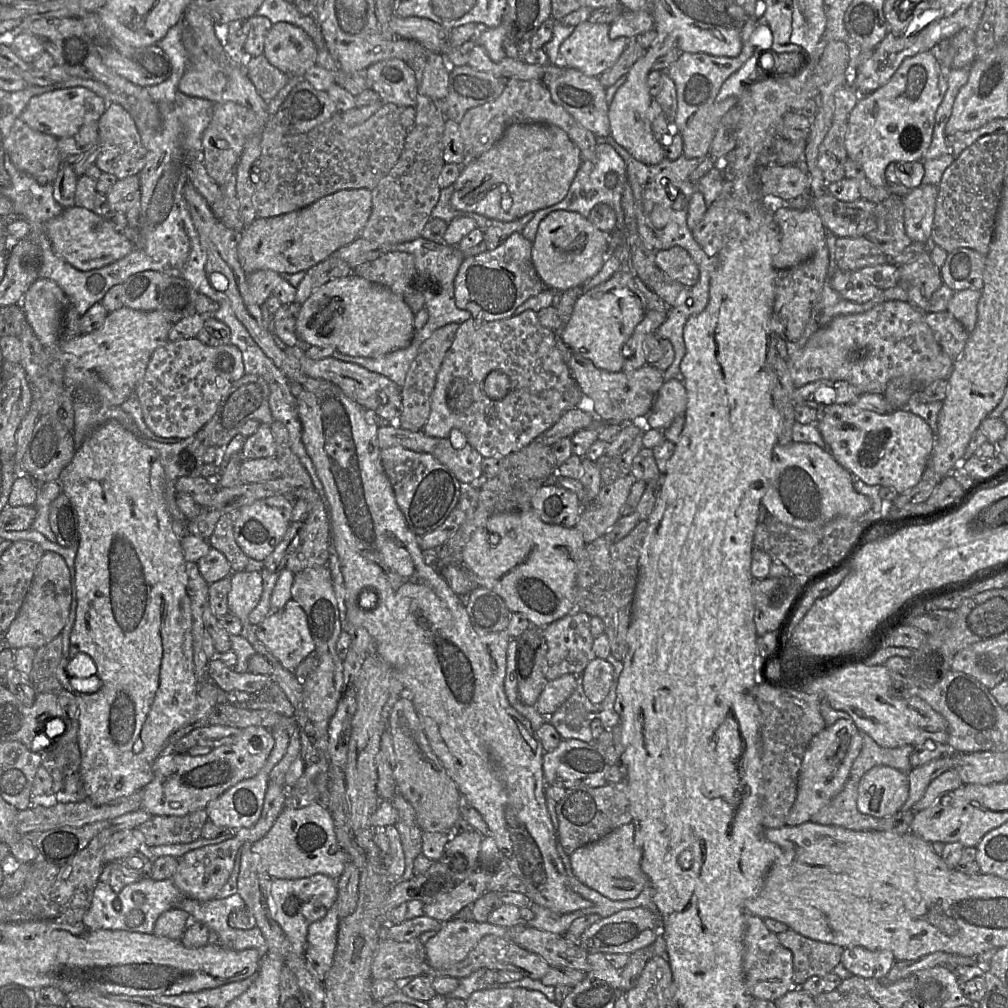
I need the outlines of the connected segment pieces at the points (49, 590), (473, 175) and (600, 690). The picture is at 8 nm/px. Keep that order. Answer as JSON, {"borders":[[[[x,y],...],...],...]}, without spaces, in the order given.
{"borders":[[[[47,551],[36,568],[32,584],[16,618],[4,632],[5,645],[13,650],[22,647],[37,650],[45,646],[59,636],[64,629],[69,618],[71,602],[72,587],[69,568],[59,554]]],[[[545,123],[513,124],[488,151],[461,166],[450,204],[456,210],[510,222],[560,202],[581,162],[579,148],[561,128]]],[[[596,657],[583,672],[584,692],[593,704],[602,703],[613,684],[614,667],[606,659]]]]}

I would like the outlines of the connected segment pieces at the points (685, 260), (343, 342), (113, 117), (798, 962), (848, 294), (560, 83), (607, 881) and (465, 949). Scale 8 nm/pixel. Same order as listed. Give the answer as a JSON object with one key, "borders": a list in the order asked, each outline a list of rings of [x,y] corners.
{"borders":[[[[673,246],[667,250],[656,251],[657,266],[670,278],[687,287],[694,286],[699,280],[699,268],[687,250]]],[[[352,273],[323,284],[297,306],[296,332],[304,346],[333,346],[349,356],[375,358],[411,344],[414,316],[403,296]]],[[[109,103],[98,121],[98,141],[100,153],[96,166],[105,173],[116,176],[119,180],[128,176],[139,175],[145,165],[146,148],[132,115],[118,103]]],[[[790,929],[777,935],[793,954],[794,987],[801,987],[813,976],[825,977],[841,963],[841,946],[812,940]]],[[[891,262],[858,271],[842,271],[836,268],[830,281],[842,300],[854,303],[870,301],[880,293],[894,288],[898,282],[898,268]]],[[[565,67],[564,73],[548,89],[552,101],[567,111],[580,126],[596,137],[610,136],[610,105],[606,102],[606,88],[599,81],[599,77],[587,76],[575,68]]],[[[623,825],[596,842],[576,849],[570,856],[572,870],[580,882],[614,900],[628,900],[650,885],[648,876],[641,869],[642,850],[635,844],[635,825]]],[[[453,918],[443,923],[437,933],[424,944],[428,965],[433,969],[444,969],[461,962],[484,936],[490,934],[507,938],[507,928],[488,922]]]]}

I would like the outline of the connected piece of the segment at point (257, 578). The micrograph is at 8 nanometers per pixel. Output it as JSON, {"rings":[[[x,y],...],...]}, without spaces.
{"rings":[[[247,571],[231,573],[231,590],[228,594],[228,608],[241,622],[242,634],[255,634],[255,626],[249,622],[249,614],[259,603],[263,591],[260,572]]]}

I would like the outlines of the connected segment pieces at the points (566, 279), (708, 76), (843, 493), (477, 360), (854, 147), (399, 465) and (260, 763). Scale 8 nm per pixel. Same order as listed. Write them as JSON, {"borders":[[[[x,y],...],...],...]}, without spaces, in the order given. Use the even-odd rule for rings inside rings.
{"borders":[[[[556,210],[544,217],[532,242],[533,265],[545,288],[566,291],[583,286],[602,269],[608,256],[610,233],[596,228],[577,212]]],[[[748,18],[741,31],[742,50],[734,58],[712,56],[706,53],[682,53],[679,59],[667,70],[667,74],[676,86],[677,112],[671,125],[673,130],[681,135],[683,140],[683,155],[688,158],[705,158],[709,156],[709,149],[717,126],[722,116],[737,105],[738,99],[729,96],[717,101],[723,84],[754,55],[752,35],[759,18]]],[[[777,443],[772,450],[770,484],[761,504],[781,523],[800,530],[818,529],[837,517],[861,519],[871,508],[869,497],[859,494],[853,487],[852,474],[836,462],[829,450],[813,443]]],[[[534,310],[489,322],[471,317],[460,324],[436,376],[430,413],[423,432],[429,437],[449,438],[451,431],[457,429],[483,458],[505,457],[527,447],[566,412],[588,406],[568,364],[563,360],[557,342],[558,334],[543,327]],[[491,371],[503,372],[510,379],[509,392],[503,399],[492,400],[483,390],[484,379]]],[[[932,51],[920,52],[903,60],[894,75],[873,93],[860,97],[851,111],[845,134],[847,157],[862,167],[867,180],[873,186],[888,186],[893,194],[907,195],[909,189],[898,184],[888,184],[885,169],[890,163],[914,162],[923,159],[933,134],[936,111],[948,88],[946,73]]],[[[401,446],[381,450],[380,460],[409,530],[421,538],[440,527],[459,501],[461,483],[455,475],[431,454]]],[[[257,726],[241,729],[240,735],[229,745],[212,749],[208,754],[192,757],[188,754],[162,753],[153,764],[153,780],[141,789],[141,809],[151,816],[185,816],[199,809],[222,795],[227,789],[241,781],[253,778],[265,765],[272,749],[274,739],[271,731]]]]}

